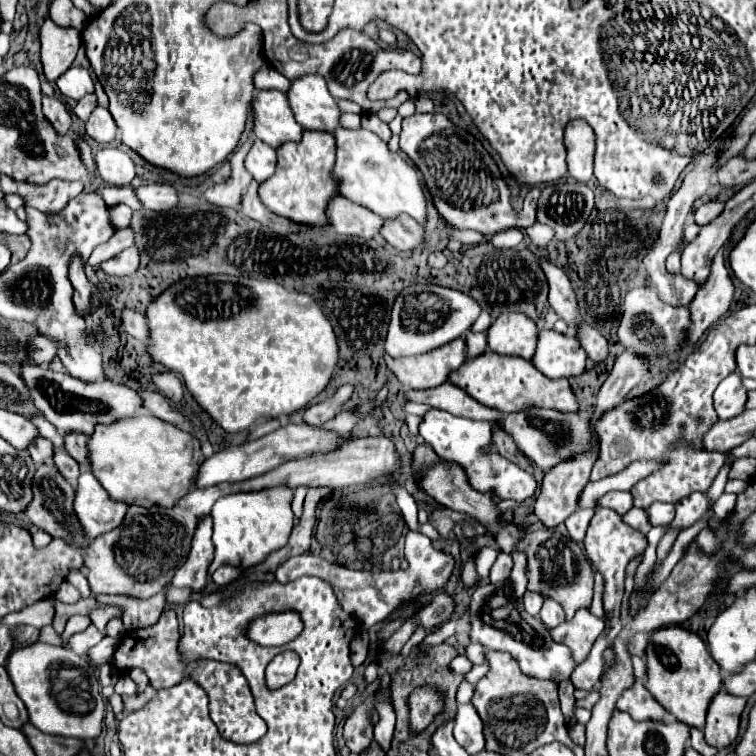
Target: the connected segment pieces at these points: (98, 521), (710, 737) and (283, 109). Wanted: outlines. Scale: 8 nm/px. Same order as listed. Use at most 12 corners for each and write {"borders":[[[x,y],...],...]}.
{"borders":[[[91,472],[75,488],[73,510],[85,538],[121,524],[127,504],[111,500]],[[721,688],[707,708],[707,744],[727,748],[747,700]],[[279,90],[253,96],[253,134],[279,148],[301,140]]]}

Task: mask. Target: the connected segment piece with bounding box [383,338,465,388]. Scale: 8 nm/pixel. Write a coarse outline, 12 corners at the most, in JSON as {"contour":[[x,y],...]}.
{"contour":[[457,338],[427,354],[391,358],[405,388],[435,388],[465,362]]}

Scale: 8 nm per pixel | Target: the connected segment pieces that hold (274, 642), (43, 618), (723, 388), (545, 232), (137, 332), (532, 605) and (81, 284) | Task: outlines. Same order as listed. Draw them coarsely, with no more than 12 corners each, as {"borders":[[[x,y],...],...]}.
{"borders":[[[295,612],[253,620],[249,638],[281,646],[301,632]],[[49,600],[7,614],[1,624],[43,628],[53,622]],[[739,372],[715,390],[721,420],[741,416],[747,402]],[[535,223],[526,229],[531,242],[545,247],[554,237],[551,227]],[[121,310],[121,324],[127,334],[147,342],[145,314]],[[525,592],[523,606],[531,616],[539,614],[543,596]],[[81,260],[69,264],[75,288],[75,308],[83,318],[91,314],[91,284]]]}

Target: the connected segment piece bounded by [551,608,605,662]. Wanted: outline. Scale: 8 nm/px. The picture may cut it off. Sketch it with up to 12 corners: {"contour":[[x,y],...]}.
{"contour":[[579,608],[551,628],[553,640],[567,644],[577,662],[589,656],[605,622]]}

